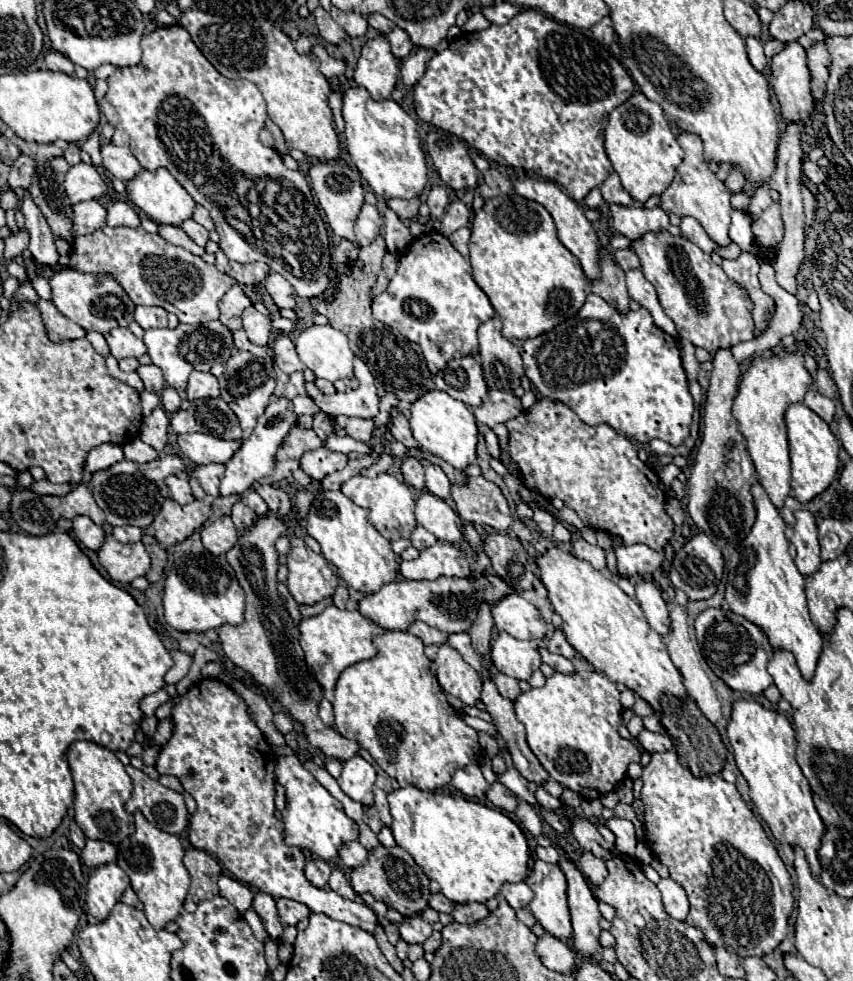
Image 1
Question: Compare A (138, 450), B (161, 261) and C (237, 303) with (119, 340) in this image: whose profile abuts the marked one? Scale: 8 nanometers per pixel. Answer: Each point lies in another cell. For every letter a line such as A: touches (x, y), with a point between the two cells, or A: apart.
A: apart
B: apart
C: apart

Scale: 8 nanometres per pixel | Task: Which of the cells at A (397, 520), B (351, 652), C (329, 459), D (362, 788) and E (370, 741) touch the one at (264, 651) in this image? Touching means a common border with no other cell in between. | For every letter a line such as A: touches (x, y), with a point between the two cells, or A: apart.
A: touches (347, 480)
B: touches (305, 661)
C: touches (334, 471)
D: touches (350, 758)
E: touches (347, 738)

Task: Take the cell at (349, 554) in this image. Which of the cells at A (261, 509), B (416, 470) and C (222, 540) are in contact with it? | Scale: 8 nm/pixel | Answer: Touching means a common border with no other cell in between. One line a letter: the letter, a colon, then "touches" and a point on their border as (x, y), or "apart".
A: apart
B: apart
C: apart

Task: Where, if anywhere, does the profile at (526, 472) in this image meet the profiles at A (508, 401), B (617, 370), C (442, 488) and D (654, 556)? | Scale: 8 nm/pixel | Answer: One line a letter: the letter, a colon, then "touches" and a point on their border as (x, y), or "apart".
A: touches (513, 417)
B: touches (590, 424)
C: apart
D: touches (645, 544)

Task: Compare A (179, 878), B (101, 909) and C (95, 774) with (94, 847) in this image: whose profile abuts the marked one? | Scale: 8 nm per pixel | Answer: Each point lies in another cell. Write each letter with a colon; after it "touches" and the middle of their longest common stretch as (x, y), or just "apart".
A: touches (116, 853)
B: touches (102, 864)
C: touches (103, 840)

